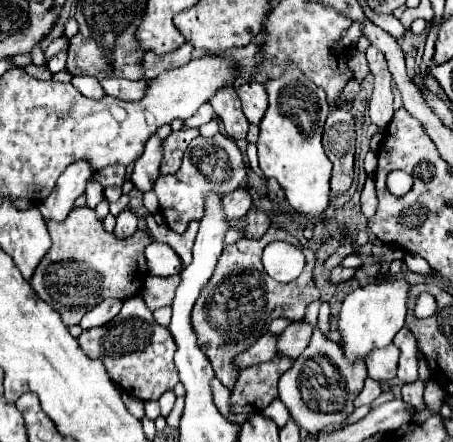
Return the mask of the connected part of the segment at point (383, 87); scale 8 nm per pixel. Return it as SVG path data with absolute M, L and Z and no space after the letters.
M369 46L369 50L367 50L367 62L369 62L369 70L375 78L373 96L369 100L369 116L373 124L384 129L392 120L394 114L391 74L387 70L385 56L373 46Z

